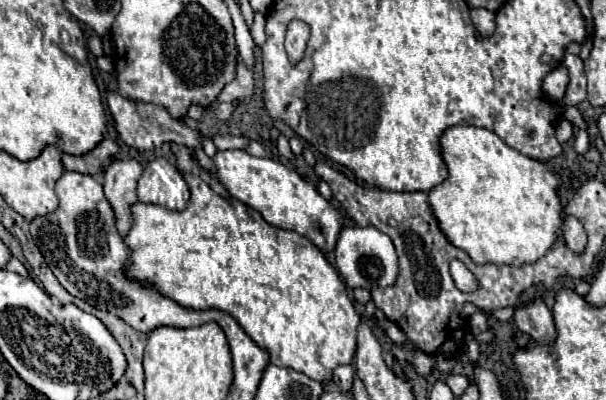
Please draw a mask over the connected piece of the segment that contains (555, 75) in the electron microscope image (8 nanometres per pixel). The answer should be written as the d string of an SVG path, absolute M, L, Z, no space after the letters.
M557 66L553 72L549 72L543 80L543 92L555 100L561 100L565 96L569 84L569 74L565 66Z

